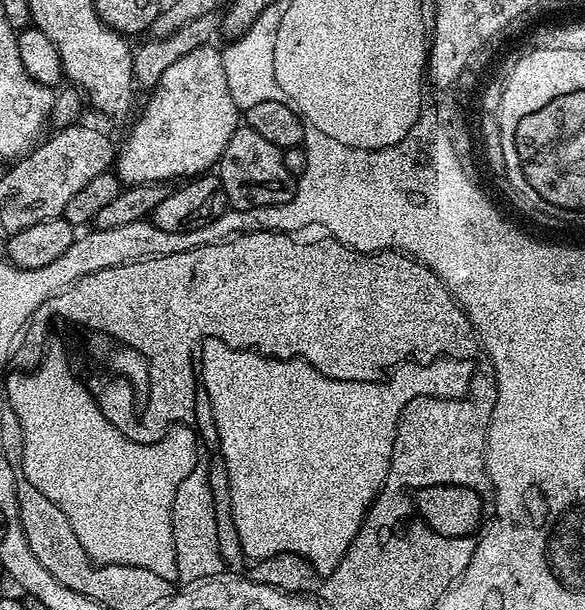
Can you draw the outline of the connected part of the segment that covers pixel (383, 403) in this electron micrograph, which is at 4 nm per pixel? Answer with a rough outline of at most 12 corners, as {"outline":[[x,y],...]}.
{"outline":[[201,342],[244,559],[349,552],[419,395]]}

